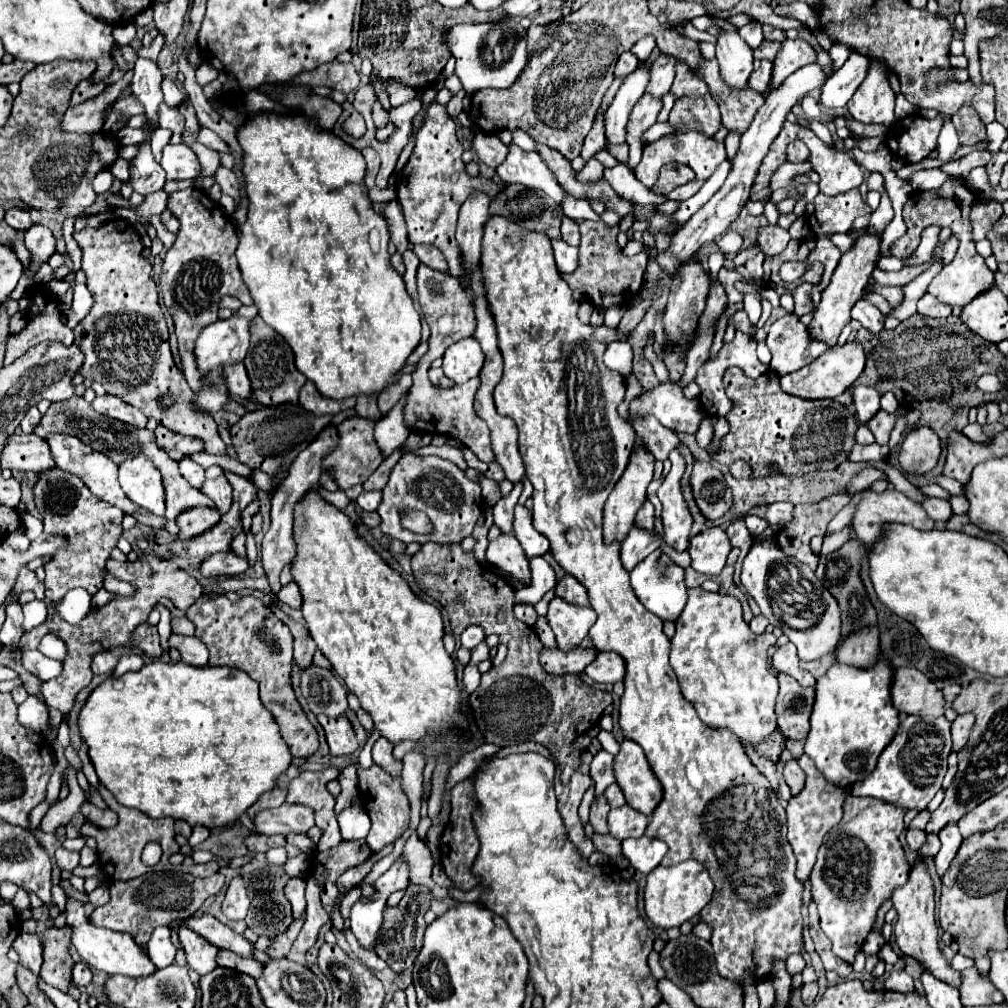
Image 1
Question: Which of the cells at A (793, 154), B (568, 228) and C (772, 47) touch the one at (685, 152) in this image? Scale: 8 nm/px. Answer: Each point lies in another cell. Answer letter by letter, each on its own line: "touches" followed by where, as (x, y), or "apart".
A: apart
B: apart
C: apart

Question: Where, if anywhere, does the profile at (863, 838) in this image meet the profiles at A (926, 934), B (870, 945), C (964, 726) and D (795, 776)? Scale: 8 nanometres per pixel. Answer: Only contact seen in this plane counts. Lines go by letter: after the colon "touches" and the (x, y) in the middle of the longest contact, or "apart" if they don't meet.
A: touches (902, 884)
B: touches (865, 939)
C: apart
D: apart

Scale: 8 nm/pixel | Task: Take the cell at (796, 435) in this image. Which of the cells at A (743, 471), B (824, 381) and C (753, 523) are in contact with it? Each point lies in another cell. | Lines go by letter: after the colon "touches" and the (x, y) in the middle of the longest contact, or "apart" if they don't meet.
A: touches (745, 462)
B: touches (800, 396)
C: apart

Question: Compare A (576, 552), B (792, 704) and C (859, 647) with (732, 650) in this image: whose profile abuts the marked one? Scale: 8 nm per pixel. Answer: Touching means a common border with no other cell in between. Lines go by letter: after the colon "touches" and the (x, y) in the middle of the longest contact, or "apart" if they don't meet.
A: touches (691, 702)
B: touches (776, 700)
C: apart

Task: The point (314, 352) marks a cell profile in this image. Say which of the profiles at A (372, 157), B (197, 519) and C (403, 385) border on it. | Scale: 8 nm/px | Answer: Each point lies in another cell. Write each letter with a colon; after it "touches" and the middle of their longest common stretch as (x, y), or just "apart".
A: touches (365, 169)
B: apart
C: touches (390, 385)

